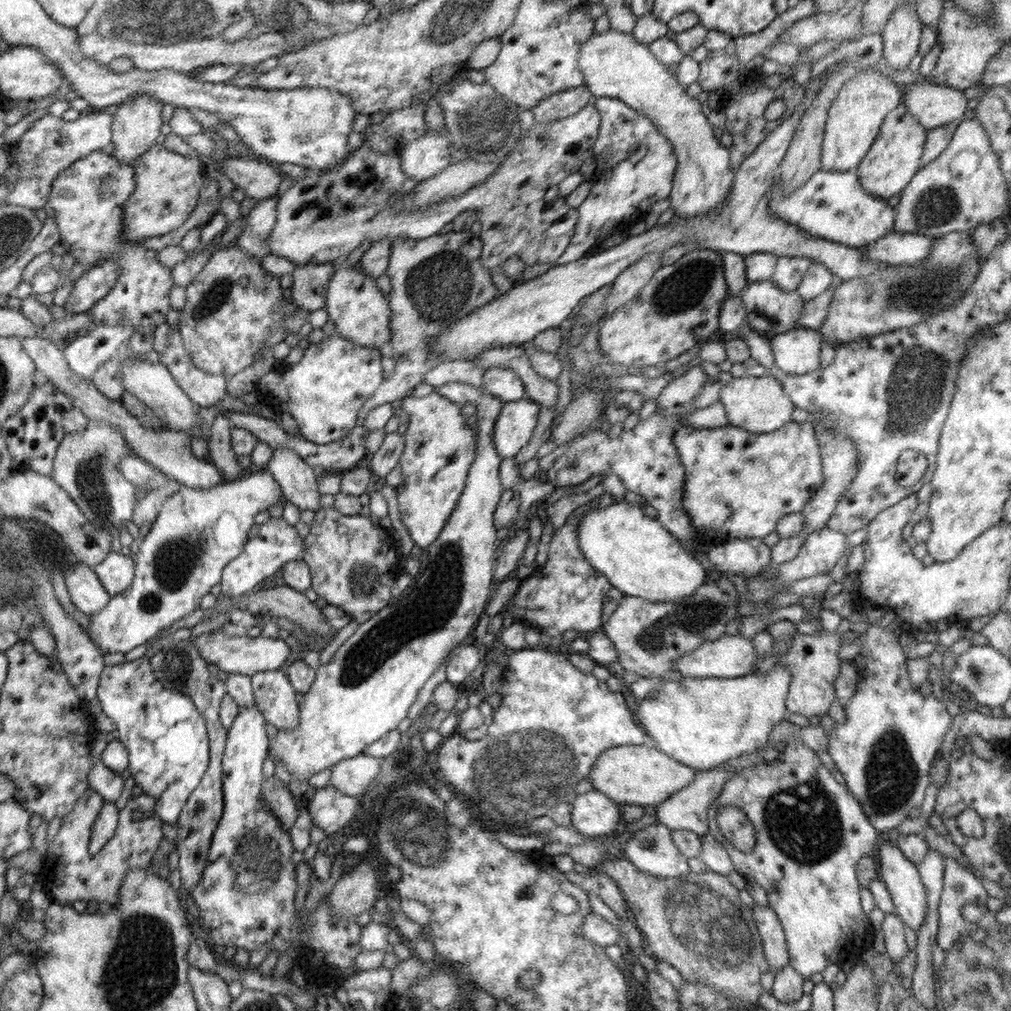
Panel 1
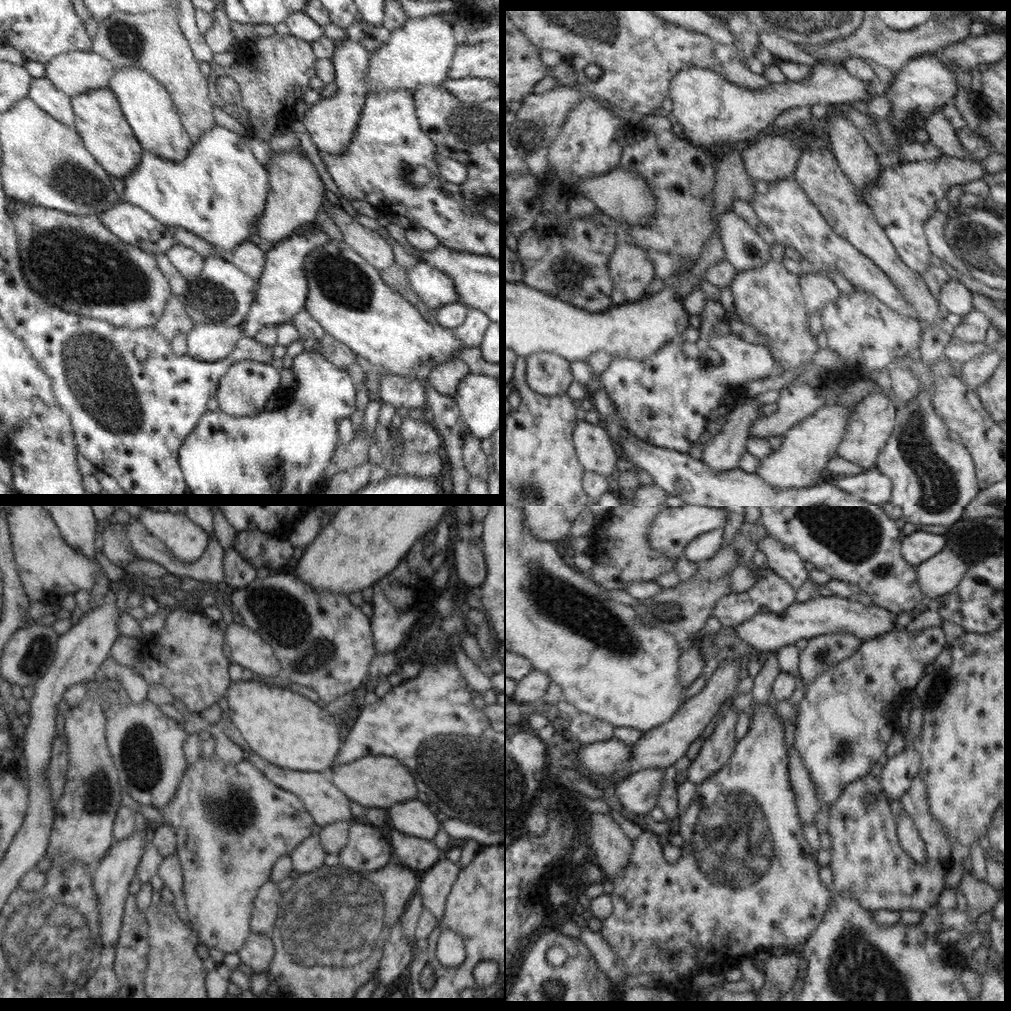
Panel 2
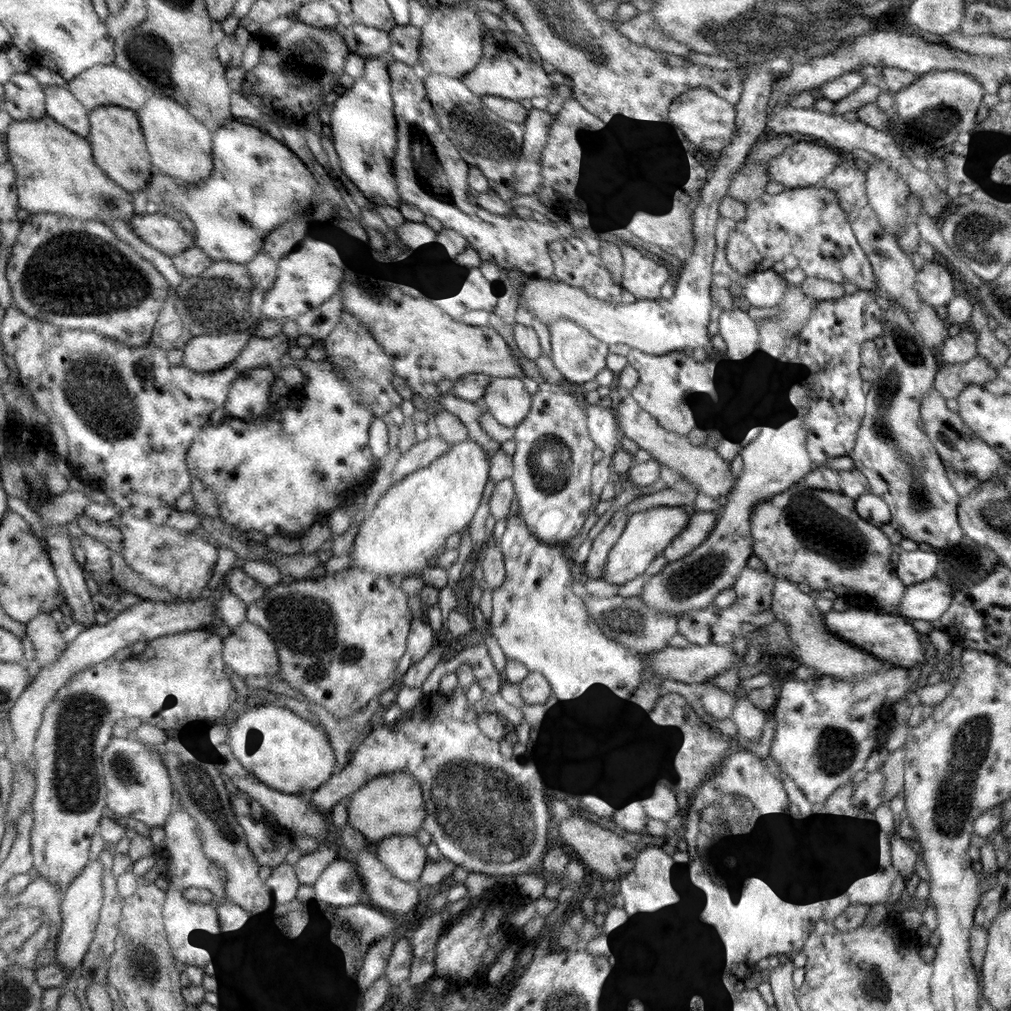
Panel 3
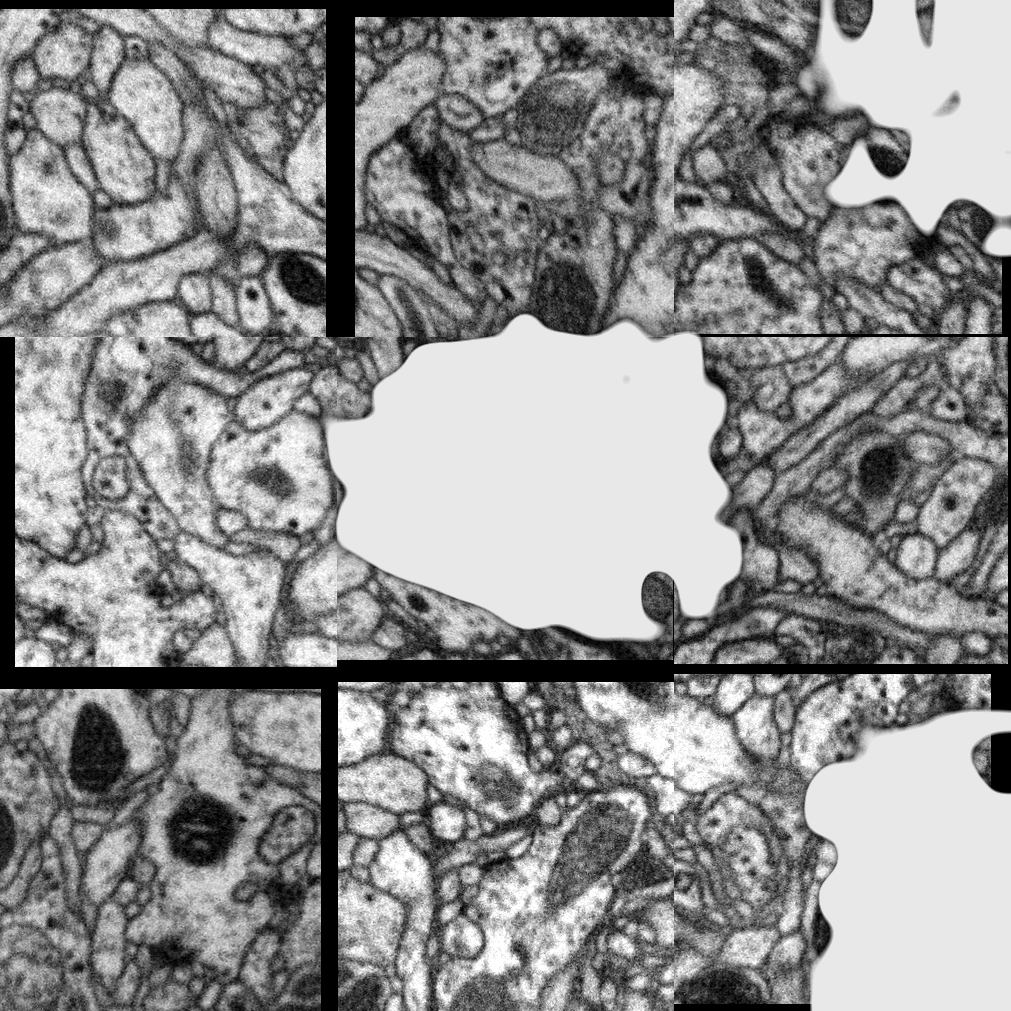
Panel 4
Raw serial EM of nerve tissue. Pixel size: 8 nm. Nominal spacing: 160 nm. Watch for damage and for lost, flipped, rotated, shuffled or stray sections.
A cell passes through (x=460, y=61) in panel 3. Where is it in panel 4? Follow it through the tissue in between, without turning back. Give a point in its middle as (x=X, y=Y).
(x=310, y=169)

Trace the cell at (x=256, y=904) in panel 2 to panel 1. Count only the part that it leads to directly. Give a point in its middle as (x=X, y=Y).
(x=773, y=939)

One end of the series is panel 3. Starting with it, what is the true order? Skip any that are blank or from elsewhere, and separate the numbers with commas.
3, 2, 1, 4

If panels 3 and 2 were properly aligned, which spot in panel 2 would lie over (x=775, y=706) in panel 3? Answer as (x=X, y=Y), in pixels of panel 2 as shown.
(x=784, y=693)

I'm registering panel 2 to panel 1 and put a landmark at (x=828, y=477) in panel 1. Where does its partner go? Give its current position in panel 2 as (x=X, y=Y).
(x=177, y=464)

